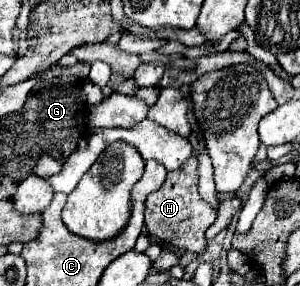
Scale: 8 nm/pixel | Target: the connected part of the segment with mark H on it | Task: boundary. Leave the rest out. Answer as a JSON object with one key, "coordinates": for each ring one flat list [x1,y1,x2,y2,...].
{"coordinates":[[191,157,179,171,167,173,165,183,153,191,145,205,145,225,149,235,167,241,183,251,193,251,193,253,203,253,205,251,205,231,213,225,213,221,217,219,217,213,211,211,211,207,207,207,207,203,203,203,199,191,197,191,197,183,199,183,199,173,197,173,197,157]]}

